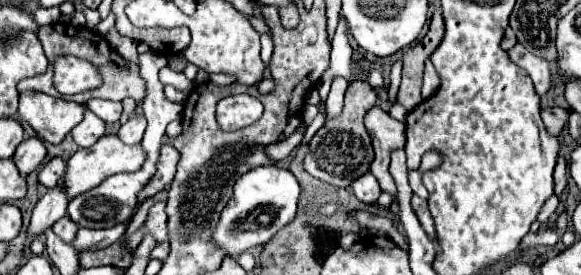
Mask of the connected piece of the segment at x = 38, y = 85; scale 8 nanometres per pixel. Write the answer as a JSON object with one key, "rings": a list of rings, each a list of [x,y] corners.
{"rings":[[[49,64],[49,76],[37,76],[37,78],[29,78],[29,80],[21,80],[17,86],[17,92],[25,92],[25,90],[41,90],[45,94],[51,94],[55,98],[59,98],[59,92],[53,88],[53,64]]]}

